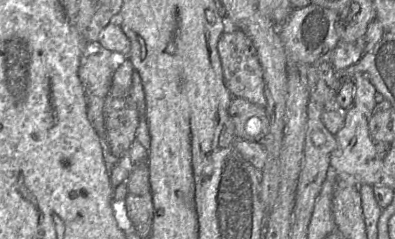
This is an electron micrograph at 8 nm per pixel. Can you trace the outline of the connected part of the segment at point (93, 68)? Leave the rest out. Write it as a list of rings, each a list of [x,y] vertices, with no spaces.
[[[99,42],[86,44],[78,76],[84,89],[87,116],[99,138],[105,138],[103,105],[112,86],[113,75],[126,56],[104,48]]]

